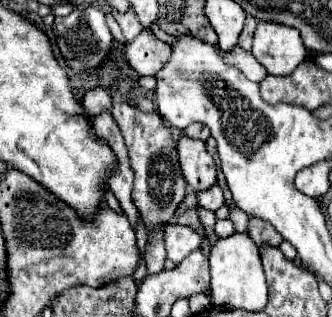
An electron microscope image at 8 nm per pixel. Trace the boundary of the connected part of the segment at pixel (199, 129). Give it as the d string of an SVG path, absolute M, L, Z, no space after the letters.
M190 124L186 130L184 130L184 134L186 136L190 136L190 138L198 138L198 140L208 140L210 138L210 132L208 132L208 128L206 128L206 124Z

